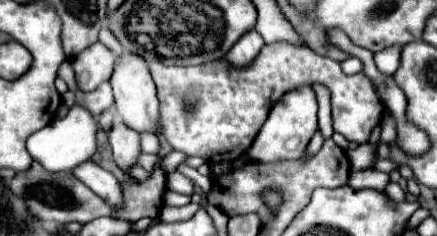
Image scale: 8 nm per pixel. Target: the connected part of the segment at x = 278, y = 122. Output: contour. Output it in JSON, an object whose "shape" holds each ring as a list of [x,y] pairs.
{"shape":[[[300,86],[298,90],[288,90],[276,102],[276,106],[272,106],[268,120],[264,122],[262,130],[258,132],[252,146],[248,148],[248,156],[252,160],[258,160],[258,162],[276,162],[276,160],[300,158],[304,154],[310,138],[318,130],[316,112],[318,112],[318,104],[316,104],[316,94],[312,92],[312,88]]]}

